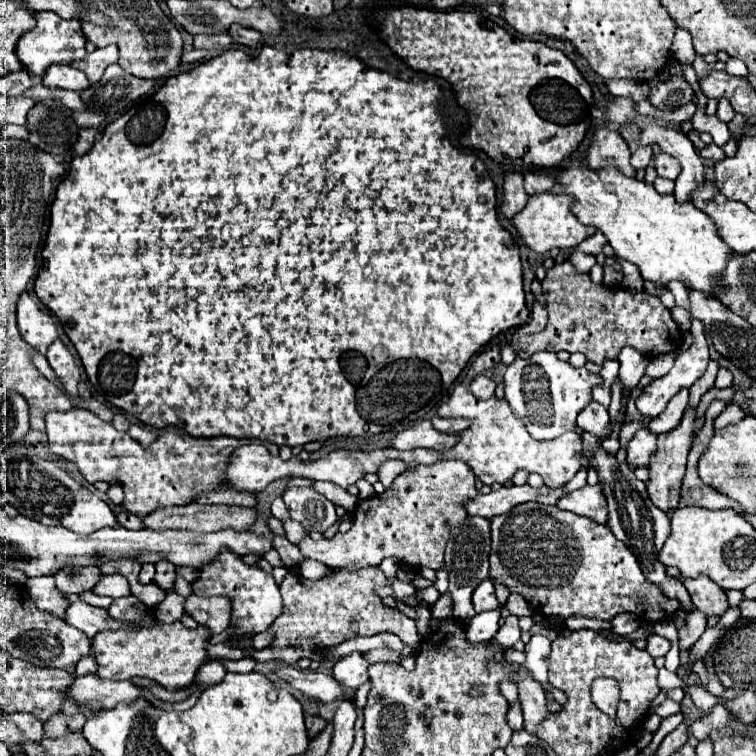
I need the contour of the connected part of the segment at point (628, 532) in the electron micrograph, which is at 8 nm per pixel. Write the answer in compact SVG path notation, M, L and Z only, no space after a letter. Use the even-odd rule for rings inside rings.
M601 446L593 448L589 452L589 466L597 470L599 474L599 484L603 488L603 494L607 496L607 504L609 504L609 522L607 526L611 528L611 532L625 542L631 552L637 556L641 570L647 578L651 578L653 584L659 584L663 594L667 594L669 598L677 598L681 602L681 606L693 606L685 586L681 582L677 582L675 578L669 578L665 574L665 566L657 560L657 554L663 546L663 542L669 536L669 518L665 512L657 510L657 506L653 506L653 502L647 496L647 486L635 478L633 468L627 462L617 462L617 458L609 452L605 452Z

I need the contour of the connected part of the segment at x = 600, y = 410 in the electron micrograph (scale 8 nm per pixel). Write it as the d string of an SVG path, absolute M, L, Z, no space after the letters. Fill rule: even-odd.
M597 402L589 404L589 408L581 410L581 414L577 416L577 426L597 438L605 438L609 434L609 422L611 420L607 410Z

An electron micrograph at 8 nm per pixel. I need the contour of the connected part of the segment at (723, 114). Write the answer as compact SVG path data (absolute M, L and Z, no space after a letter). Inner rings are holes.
M719 100L719 106L717 106L717 118L719 118L721 122L731 122L733 116L735 116L735 110L731 108L731 104L725 102L725 100Z

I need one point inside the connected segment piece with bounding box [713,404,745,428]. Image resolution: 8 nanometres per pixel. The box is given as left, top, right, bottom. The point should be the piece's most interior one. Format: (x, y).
(732, 413)

